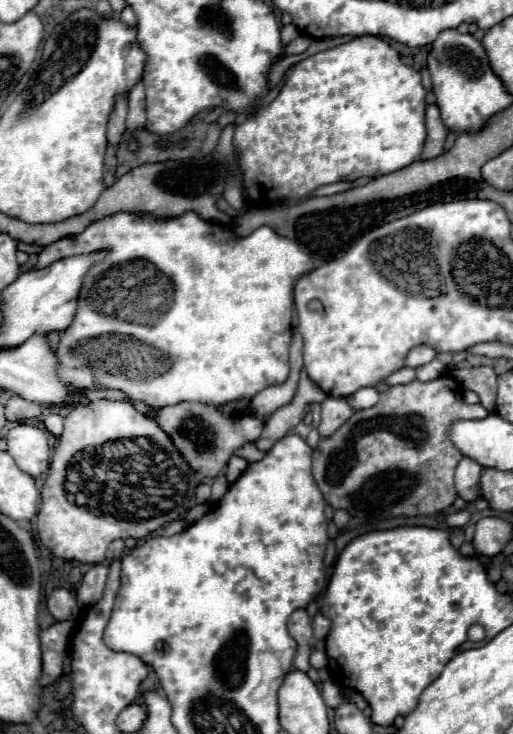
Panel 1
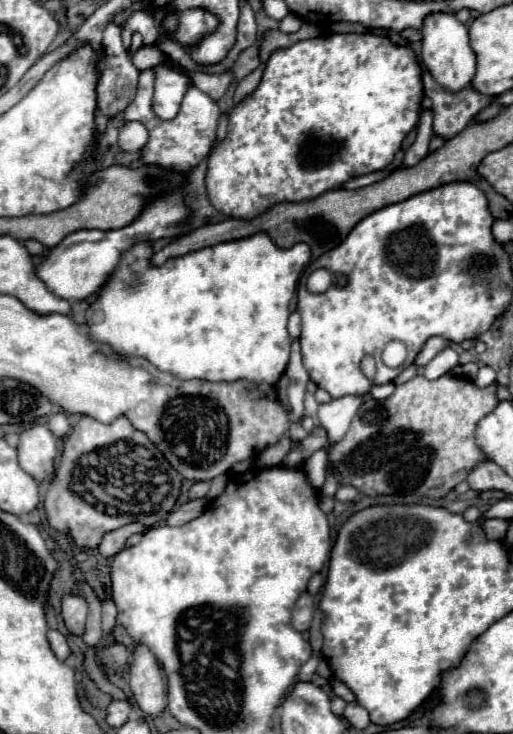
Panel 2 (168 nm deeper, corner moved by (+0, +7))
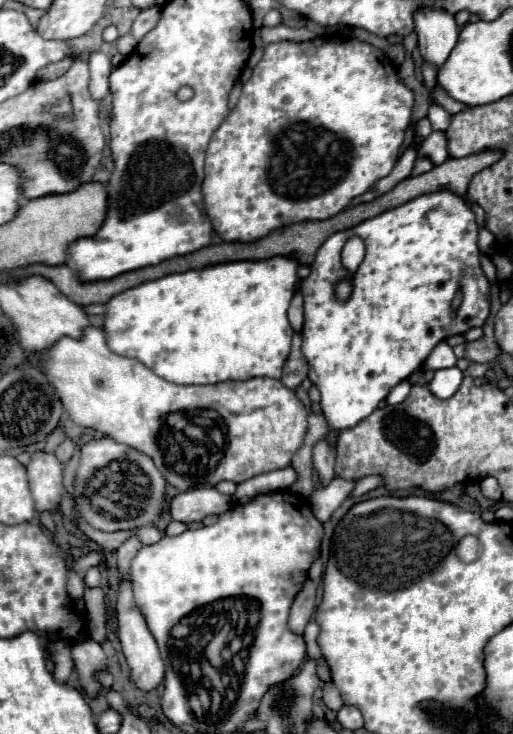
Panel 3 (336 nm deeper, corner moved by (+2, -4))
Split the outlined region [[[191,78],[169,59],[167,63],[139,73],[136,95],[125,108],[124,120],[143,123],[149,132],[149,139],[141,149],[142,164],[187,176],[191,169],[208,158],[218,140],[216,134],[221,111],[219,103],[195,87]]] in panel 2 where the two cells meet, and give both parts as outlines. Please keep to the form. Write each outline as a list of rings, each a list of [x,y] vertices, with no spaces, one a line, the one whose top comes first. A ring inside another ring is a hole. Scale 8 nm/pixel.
[[[169,59],[167,63],[152,69],[155,75],[153,110],[160,119],[173,119],[180,111],[181,101],[192,82],[192,77],[182,72],[179,65]]]
[[[152,68],[139,73],[136,95],[125,108],[124,120],[143,123],[149,132],[149,139],[141,149],[142,164],[157,166],[157,168],[183,173],[187,176],[191,169],[199,165],[203,159],[208,158],[211,148],[218,140],[216,134],[221,113],[219,103],[191,82],[181,101],[179,113],[173,119],[160,119],[155,114],[152,105],[154,85],[155,75]]]

